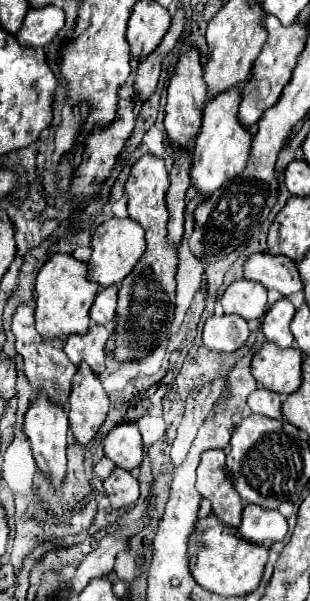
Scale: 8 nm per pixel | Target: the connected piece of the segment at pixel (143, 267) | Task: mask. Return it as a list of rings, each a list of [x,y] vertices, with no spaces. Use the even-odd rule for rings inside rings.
[[[146,154],[142,156],[130,170],[126,182],[126,196],[128,196],[128,216],[136,220],[146,232],[146,252],[142,254],[140,262],[134,270],[122,280],[120,294],[118,294],[118,320],[114,326],[114,348],[112,356],[116,362],[126,360],[142,360],[154,348],[158,348],[168,338],[168,326],[174,320],[174,306],[176,306],[176,244],[168,240],[168,210],[166,210],[166,190],[168,190],[168,170],[164,160]]]

